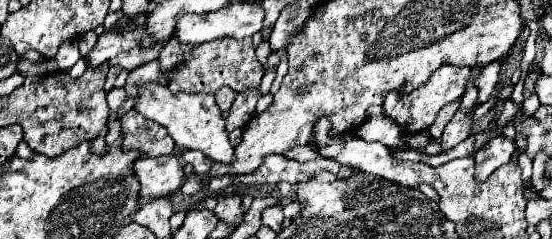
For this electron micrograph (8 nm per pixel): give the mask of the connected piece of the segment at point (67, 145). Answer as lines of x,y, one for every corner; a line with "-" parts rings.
106,62
100,68
88,66
80,78
72,78
66,72
54,72
56,86
48,82
44,90
32,90
32,94
24,98
24,106
20,106
20,118
16,118
16,122
22,124
24,140
34,152
54,158
78,146
80,142
104,138
106,118
108,118
104,80
106,80
108,68
110,64

